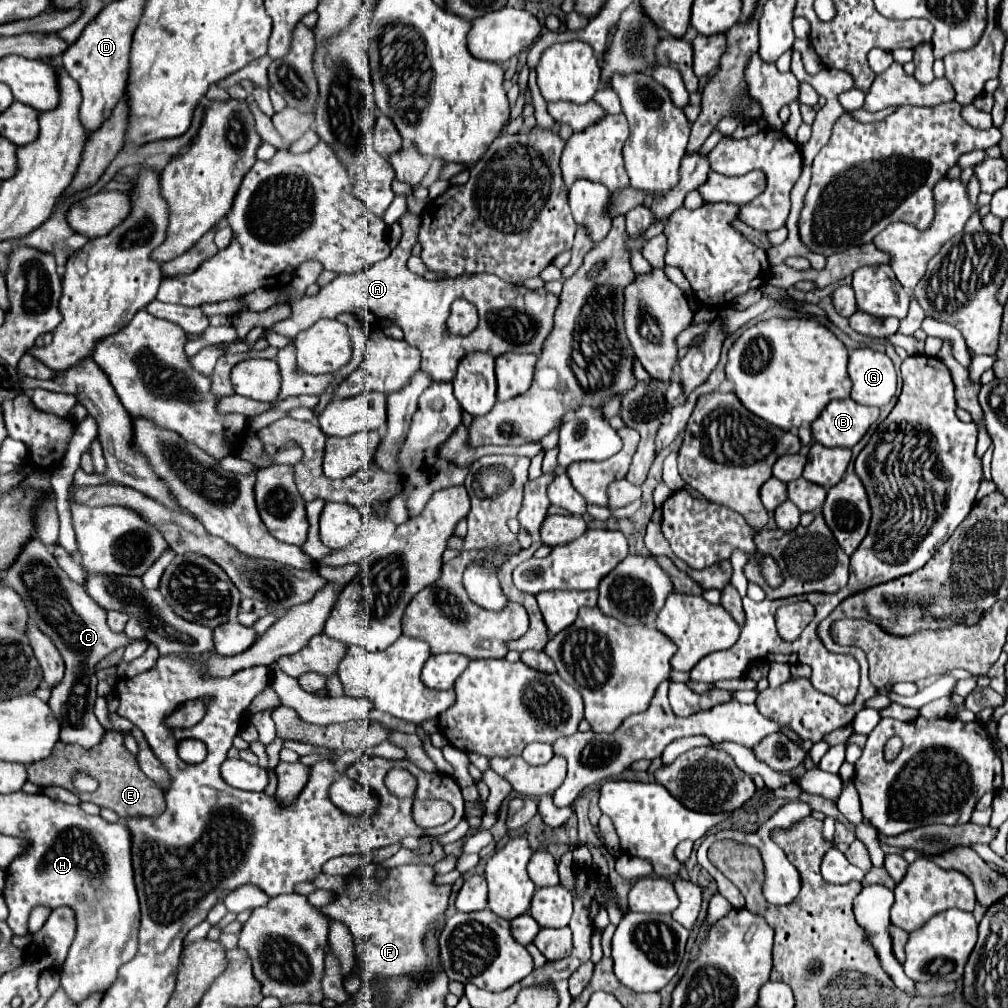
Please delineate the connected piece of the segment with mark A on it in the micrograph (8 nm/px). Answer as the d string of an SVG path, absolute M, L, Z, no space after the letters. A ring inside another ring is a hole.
M405 212L399 218L399 224L403 228L401 242L397 244L397 248L391 250L385 260L373 264L371 268L359 274L337 274L337 278L323 286L317 296L305 294L295 298L295 288L291 284L285 286L283 292L287 296L287 302L293 302L293 316L283 322L277 322L271 328L287 338L295 338L301 330L307 330L321 318L335 318L343 312L357 316L373 314L373 328L387 328L393 322L405 332L405 340L411 346L419 348L419 352L423 354L421 368L425 374L431 376L433 382L451 382L457 372L459 358L467 352L483 350L491 352L493 356L505 352L541 352L543 340L553 330L553 312L559 302L555 294L547 292L545 288L541 288L539 292L529 290L525 286L515 286L485 272L463 274L443 282L425 280L423 276L417 276L407 268L411 248L419 242L417 236L421 218L419 214ZM457 298L471 302L479 312L479 324L467 336L459 336L445 330L451 304Z

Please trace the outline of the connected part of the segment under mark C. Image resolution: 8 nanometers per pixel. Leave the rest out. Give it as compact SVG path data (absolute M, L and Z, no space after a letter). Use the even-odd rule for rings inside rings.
M39 538L27 540L17 560L3 574L5 576L1 582L23 598L29 620L37 622L39 630L55 642L65 660L65 676L51 690L51 698L47 702L61 724L61 742L79 744L83 748L95 746L105 734L105 728L99 724L93 712L97 700L95 664L111 650L125 648L131 638L127 638L123 632L115 634L107 626L107 612L89 598L81 584L67 576L67 572L57 564L55 556Z

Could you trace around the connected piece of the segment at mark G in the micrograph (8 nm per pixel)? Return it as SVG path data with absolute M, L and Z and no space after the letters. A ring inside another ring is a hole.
M857 348L849 354L849 376L853 380L853 390L851 390L851 398L857 404L865 404L865 406L883 406L887 404L897 390L897 372L895 366L891 362L891 358L883 352L871 350L871 348Z

